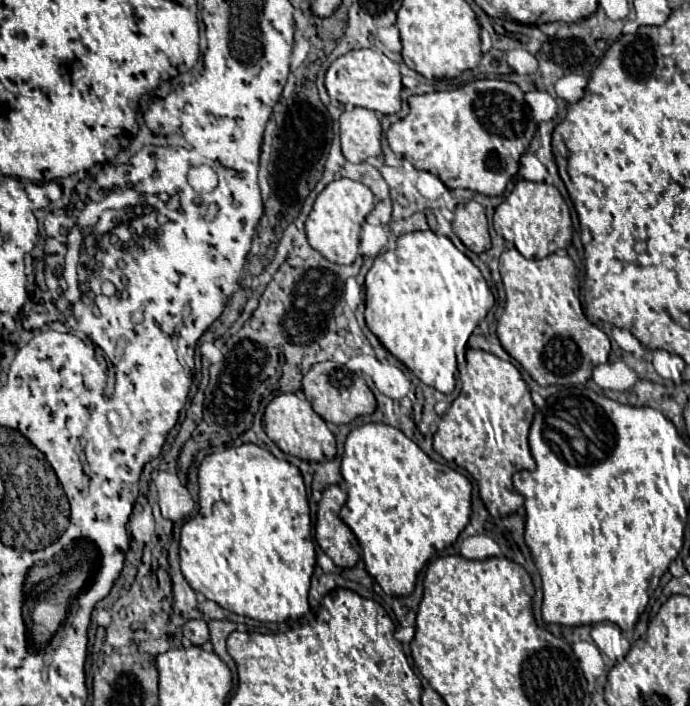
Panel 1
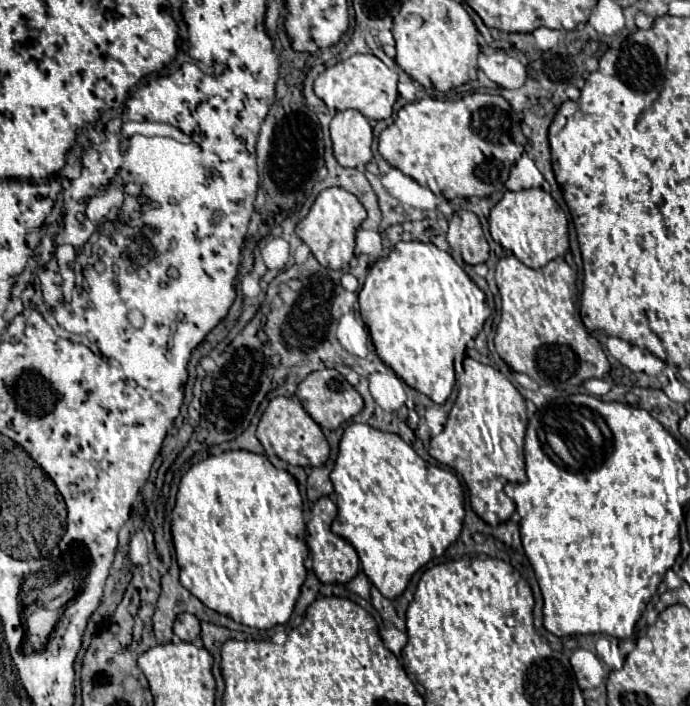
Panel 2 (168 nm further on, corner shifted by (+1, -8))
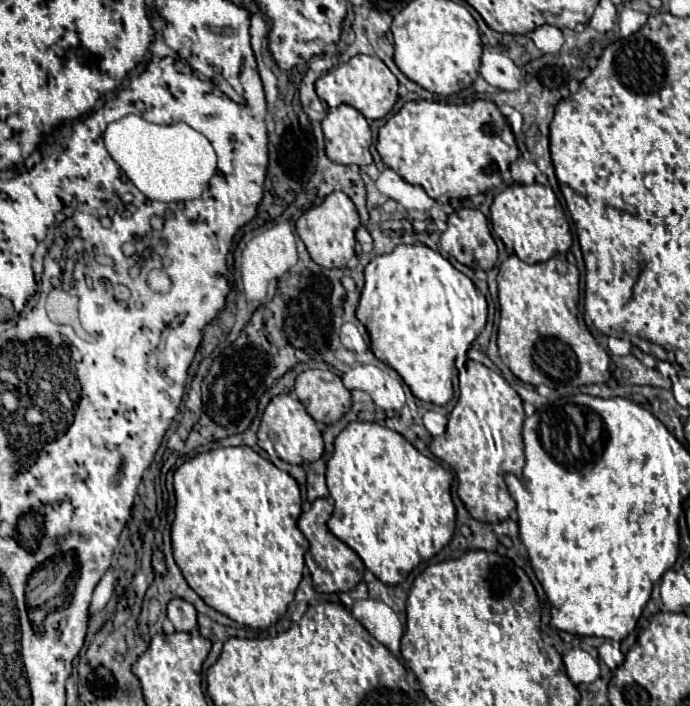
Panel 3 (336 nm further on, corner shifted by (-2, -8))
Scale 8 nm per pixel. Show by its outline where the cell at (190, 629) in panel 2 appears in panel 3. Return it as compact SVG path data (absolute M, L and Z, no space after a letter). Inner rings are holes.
M172 600L168 604L168 618L174 624L176 632L190 632L198 626L196 608L184 600Z

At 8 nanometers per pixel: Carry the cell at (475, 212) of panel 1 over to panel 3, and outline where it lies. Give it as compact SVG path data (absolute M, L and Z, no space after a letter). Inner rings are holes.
M460 208L452 212L440 244L460 264L472 270L490 270L498 260L498 248L490 236L488 220L478 208Z

